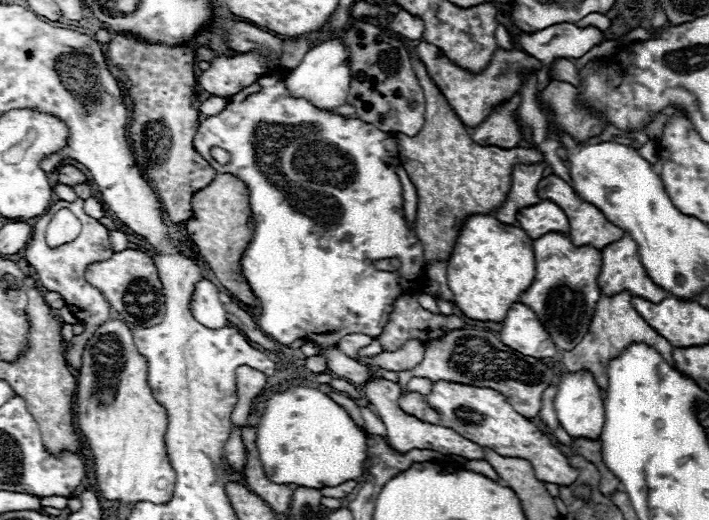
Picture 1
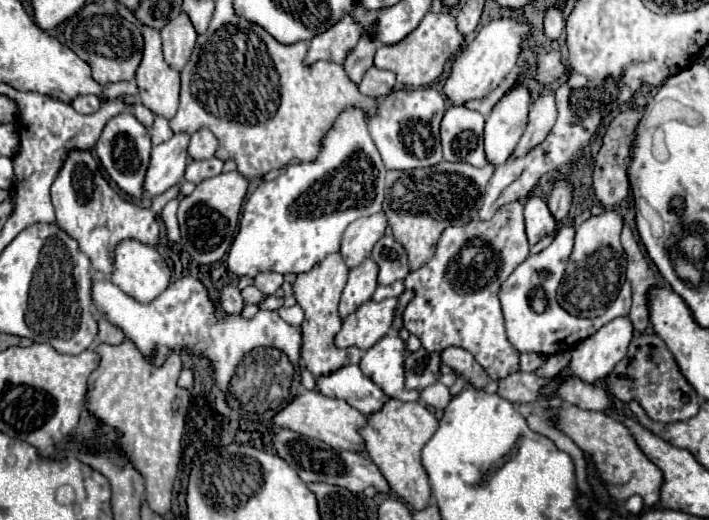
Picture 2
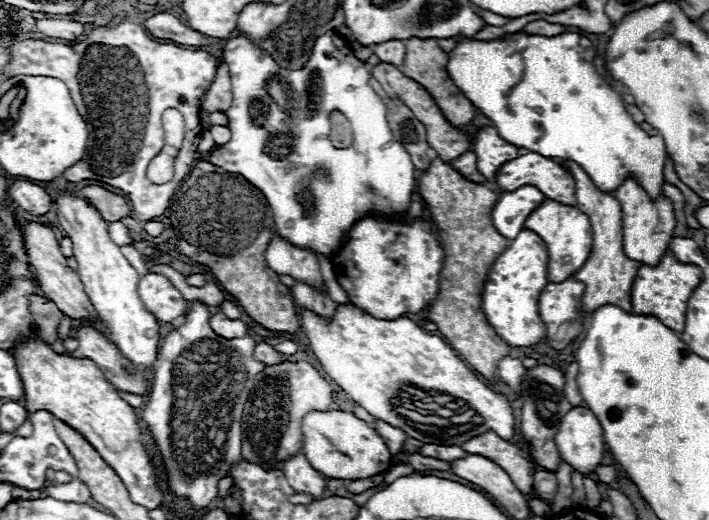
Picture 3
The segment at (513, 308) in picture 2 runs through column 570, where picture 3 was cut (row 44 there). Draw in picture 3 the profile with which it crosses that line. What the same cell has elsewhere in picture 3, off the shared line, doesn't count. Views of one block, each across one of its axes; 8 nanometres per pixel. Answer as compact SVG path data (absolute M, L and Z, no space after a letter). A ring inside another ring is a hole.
M336 32L316 40L310 60L302 70L282 70L264 50L254 48L246 38L230 38L224 46L224 60L230 70L232 106L228 108L228 130L232 138L224 146L216 146L206 156L206 162L224 168L226 172L242 174L268 200L274 212L276 232L298 248L308 248L328 260L344 242L344 234L368 214L384 218L400 218L410 208L410 198L416 186L416 168L410 154L394 140L386 120L382 98L368 84L368 68L354 58L348 42ZM340 110L352 126L352 146L334 148L324 136L330 134L328 112Z

